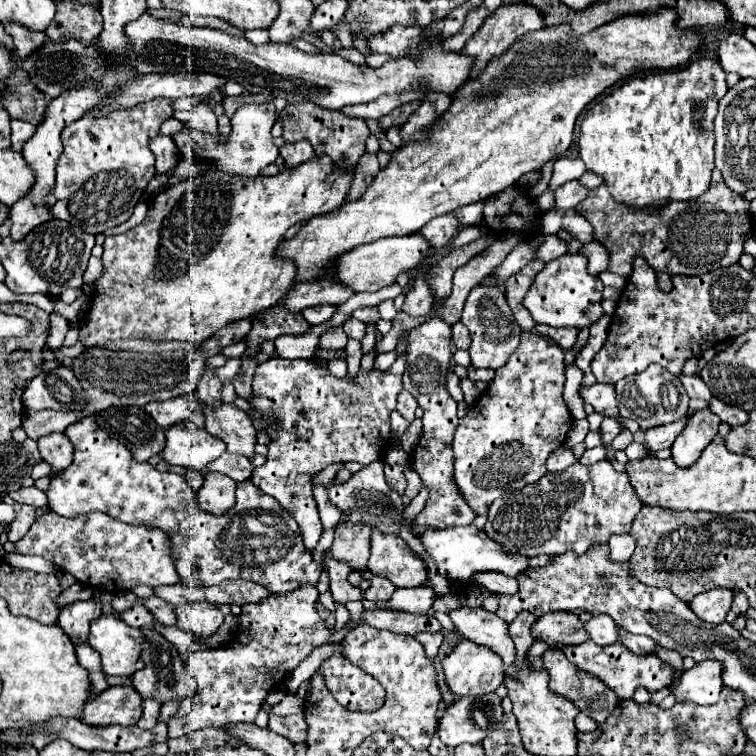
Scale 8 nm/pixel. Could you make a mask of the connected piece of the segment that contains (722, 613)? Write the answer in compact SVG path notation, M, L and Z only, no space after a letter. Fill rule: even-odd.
M709 590L703 592L699 596L695 596L689 606L691 610L703 620L703 622L711 622L711 624L721 624L725 622L727 612L731 610L733 604L733 592L731 590Z

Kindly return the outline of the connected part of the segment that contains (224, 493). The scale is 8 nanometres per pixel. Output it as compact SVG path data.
M209 472L205 476L201 490L197 492L197 502L199 510L207 514L213 516L227 514L235 504L235 482L219 472Z

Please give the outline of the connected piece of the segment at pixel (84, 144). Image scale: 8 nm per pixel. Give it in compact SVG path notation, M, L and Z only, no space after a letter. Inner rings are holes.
M155 98L127 110L115 110L95 120L91 120L91 116L83 116L63 128L63 154L57 162L57 180L53 186L57 202L49 208L49 212L69 224L79 224L83 232L91 234L107 232L109 228L129 220L133 214L131 210L143 196L149 180L155 176L155 156L147 146L153 136L151 132L159 132L159 126L171 116L171 100Z

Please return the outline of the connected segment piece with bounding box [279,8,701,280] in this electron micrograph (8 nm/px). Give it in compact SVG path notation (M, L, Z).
M661 8L655 14L621 16L603 28L571 38L571 26L547 26L521 36L509 50L493 58L477 78L469 78L451 94L449 108L431 124L427 138L405 142L391 154L391 162L379 170L359 200L347 202L323 216L313 216L299 234L279 246L279 254L295 260L297 280L313 280L323 274L329 258L339 256L359 244L389 236L409 236L419 232L435 216L449 214L465 204L479 202L503 192L527 172L539 170L547 160L563 156L571 146L573 126L581 110L617 80L651 68L675 68L687 64L701 40L693 32L675 28L675 12Z

